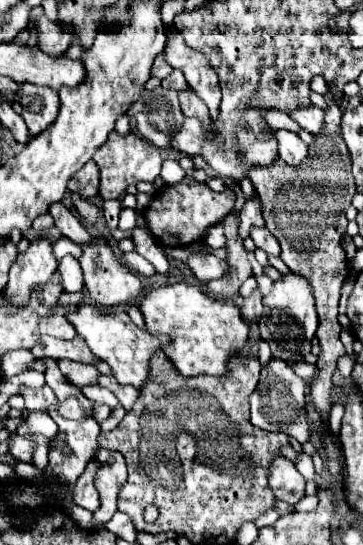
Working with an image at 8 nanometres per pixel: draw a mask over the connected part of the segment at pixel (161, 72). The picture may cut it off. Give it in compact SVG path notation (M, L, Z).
M163 53L158 54L152 66L151 75L163 80L164 78L169 76L172 71L173 68L164 60Z

